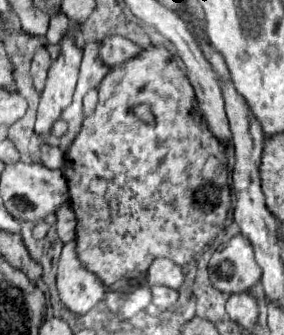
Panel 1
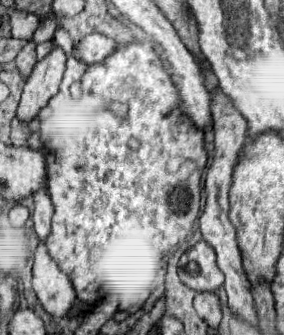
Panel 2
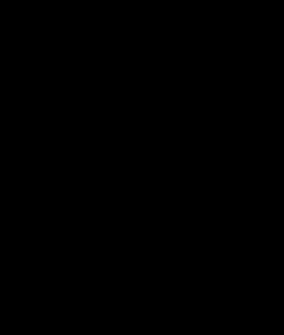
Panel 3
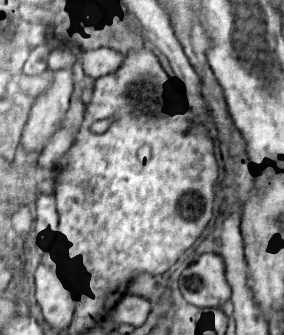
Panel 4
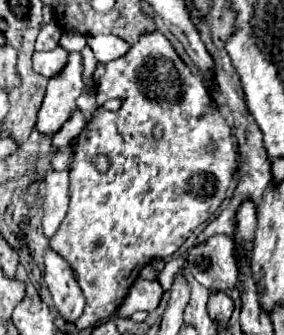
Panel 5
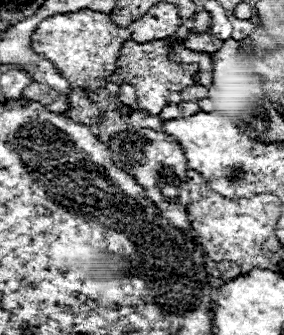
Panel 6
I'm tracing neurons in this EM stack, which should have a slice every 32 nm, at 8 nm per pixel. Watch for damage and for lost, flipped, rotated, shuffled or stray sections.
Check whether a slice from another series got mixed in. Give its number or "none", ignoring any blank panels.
6

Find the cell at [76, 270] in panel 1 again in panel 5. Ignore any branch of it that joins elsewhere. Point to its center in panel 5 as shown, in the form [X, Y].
[62, 282]

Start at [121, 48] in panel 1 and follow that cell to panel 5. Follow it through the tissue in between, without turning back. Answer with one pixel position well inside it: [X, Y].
[109, 48]

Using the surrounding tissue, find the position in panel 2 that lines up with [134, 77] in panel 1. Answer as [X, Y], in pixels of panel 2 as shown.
[115, 75]

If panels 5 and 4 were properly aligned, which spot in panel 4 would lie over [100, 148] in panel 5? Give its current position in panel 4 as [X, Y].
[85, 173]

